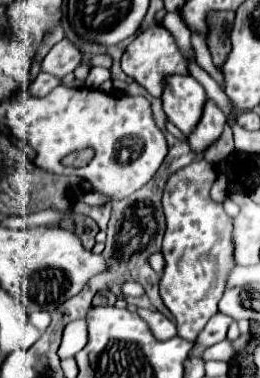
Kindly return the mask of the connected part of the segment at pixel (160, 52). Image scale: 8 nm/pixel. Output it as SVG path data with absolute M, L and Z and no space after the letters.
M155 26L155 28L141 32L127 46L127 50L121 58L121 68L125 70L125 74L129 74L133 80L137 80L151 96L157 96L157 98L161 98L163 80L167 74L187 74L187 62L181 56L181 52L177 50L173 36L163 26Z

